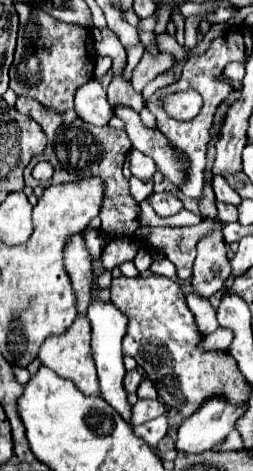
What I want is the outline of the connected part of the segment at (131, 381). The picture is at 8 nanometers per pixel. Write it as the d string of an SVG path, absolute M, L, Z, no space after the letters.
M133 369L133 371L127 371L127 375L125 375L125 379L123 379L123 387L125 387L127 393L135 393L141 381L143 381L141 373L139 373L137 369Z

